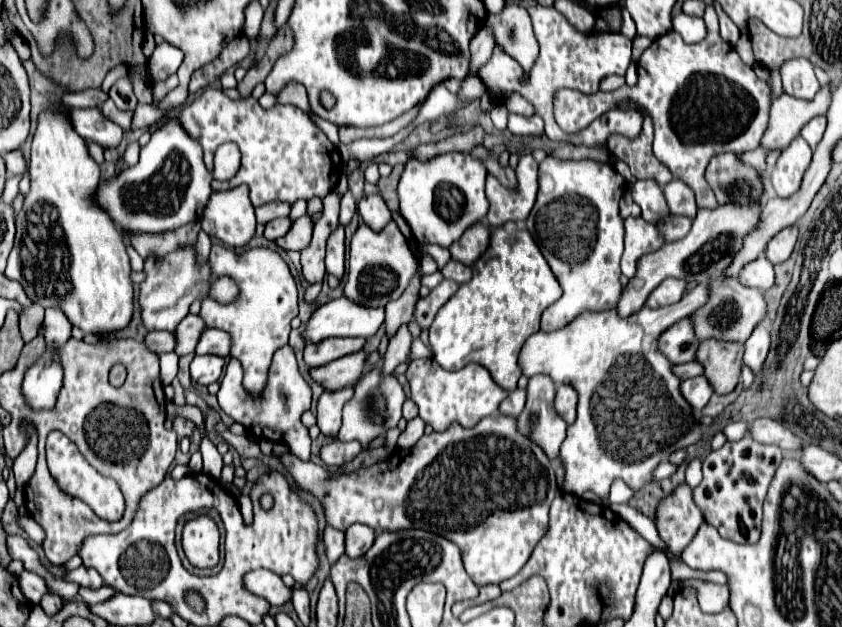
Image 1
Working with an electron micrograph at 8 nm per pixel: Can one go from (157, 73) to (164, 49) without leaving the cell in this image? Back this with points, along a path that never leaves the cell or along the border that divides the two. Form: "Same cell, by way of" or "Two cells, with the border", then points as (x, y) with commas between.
Same cell, by way of (161, 61)

